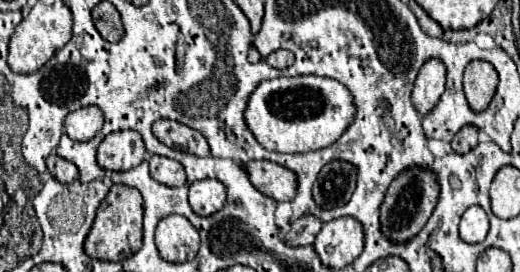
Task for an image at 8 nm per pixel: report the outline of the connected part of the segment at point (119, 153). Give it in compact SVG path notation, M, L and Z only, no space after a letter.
M113 131L101 141L97 161L103 169L127 171L137 167L145 159L145 153L145 143L137 131Z

